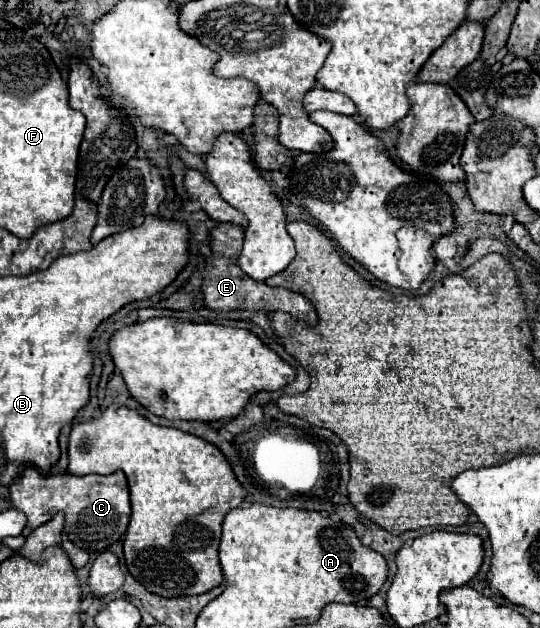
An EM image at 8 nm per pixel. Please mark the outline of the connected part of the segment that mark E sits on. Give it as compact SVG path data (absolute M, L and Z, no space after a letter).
M218 223L212 229L212 249L214 259L206 265L206 279L204 279L204 303L208 309L214 311L232 311L232 309L246 309L246 311L286 311L292 317L304 319L310 325L318 323L314 305L300 293L294 293L284 287L268 287L266 283L258 283L244 275L244 271L238 267L238 255L242 251L244 243L244 229L234 223Z

